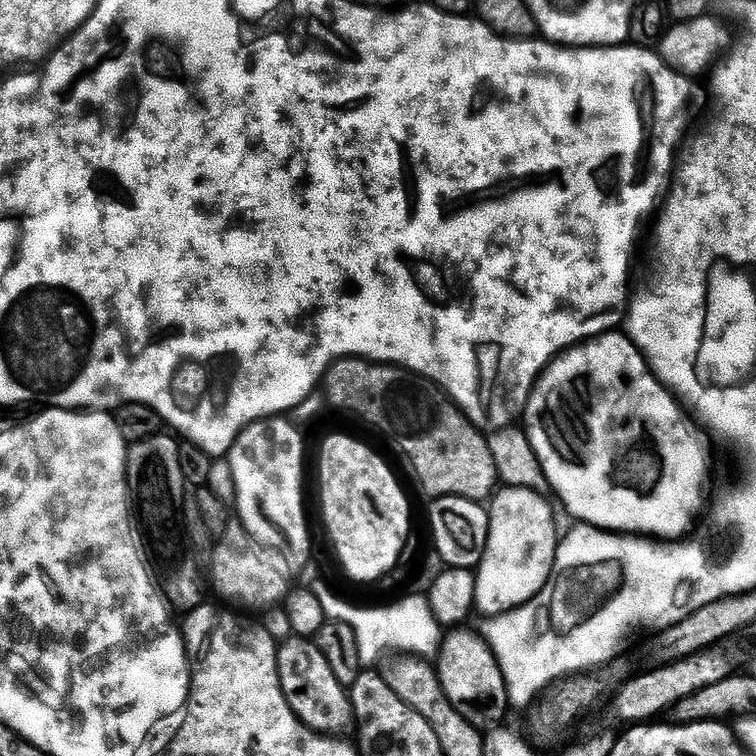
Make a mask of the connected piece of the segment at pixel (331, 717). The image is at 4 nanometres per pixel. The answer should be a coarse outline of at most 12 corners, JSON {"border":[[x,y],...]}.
{"border":[[308,638],[279,645],[284,697],[305,728],[357,731],[352,697]]}

